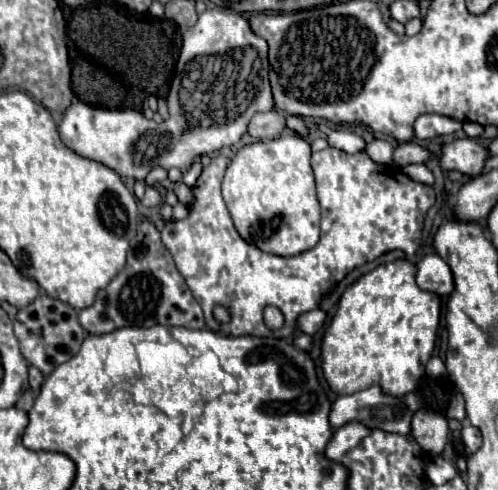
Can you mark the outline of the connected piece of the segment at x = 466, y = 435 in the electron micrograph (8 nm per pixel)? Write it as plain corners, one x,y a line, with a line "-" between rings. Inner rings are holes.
466,424
466,426
462,428
462,442
464,442
464,446
466,446
466,452
468,452
468,454
474,454
474,452
480,448
480,442
482,442
480,432
478,432
474,426

